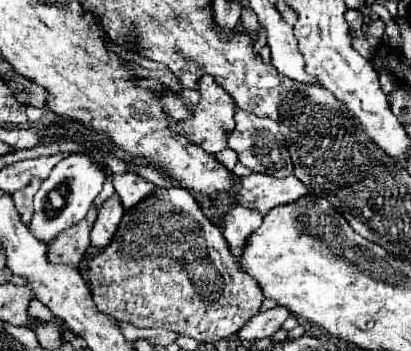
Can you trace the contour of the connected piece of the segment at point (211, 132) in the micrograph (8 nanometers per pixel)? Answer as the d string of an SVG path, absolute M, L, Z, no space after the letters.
M202 75L200 77L200 81L198 81L198 93L200 93L200 101L190 111L190 117L182 119L182 121L170 121L170 127L176 133L184 135L188 141L200 145L206 153L214 155L214 153L226 149L226 135L230 133L230 129L234 129L234 101L216 83L216 79L212 75Z

